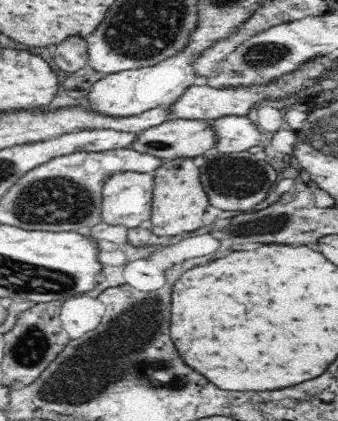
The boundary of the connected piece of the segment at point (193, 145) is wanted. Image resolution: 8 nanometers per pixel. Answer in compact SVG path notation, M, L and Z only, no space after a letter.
M171 117L171 121L165 121L157 127L144 129L137 133L130 147L139 153L148 153L148 155L167 161L179 157L202 158L205 153L214 151L215 145L216 133L209 126L209 121L174 119Z

